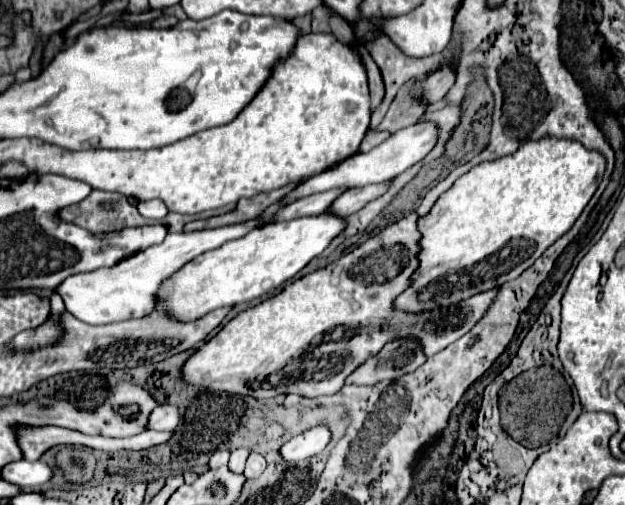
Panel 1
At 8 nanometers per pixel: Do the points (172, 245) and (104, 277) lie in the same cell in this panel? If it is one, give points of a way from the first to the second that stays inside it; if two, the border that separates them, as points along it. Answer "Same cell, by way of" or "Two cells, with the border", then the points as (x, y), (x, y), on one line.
Same cell, by way of (142, 280)

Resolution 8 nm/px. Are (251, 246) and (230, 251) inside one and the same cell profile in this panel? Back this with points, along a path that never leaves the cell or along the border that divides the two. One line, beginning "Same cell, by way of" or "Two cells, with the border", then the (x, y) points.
Same cell, by way of (240, 252)

